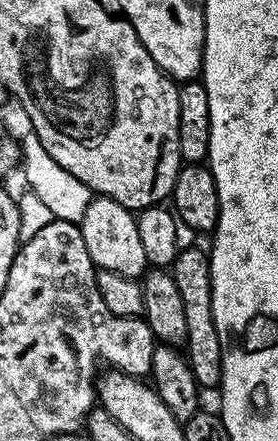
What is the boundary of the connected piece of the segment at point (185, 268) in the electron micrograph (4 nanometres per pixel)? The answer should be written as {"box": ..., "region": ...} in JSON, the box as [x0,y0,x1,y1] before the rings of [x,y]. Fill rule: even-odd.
{"box":[171,249,221,387],"region":[[[178,249],[171,273],[179,288],[179,296],[183,300],[183,316],[187,319],[183,353],[189,360],[191,372],[195,376],[198,387],[220,387],[221,345],[219,344],[219,332],[215,332],[215,320],[213,319],[213,293],[211,292],[208,253],[204,249],[202,251]]]}

